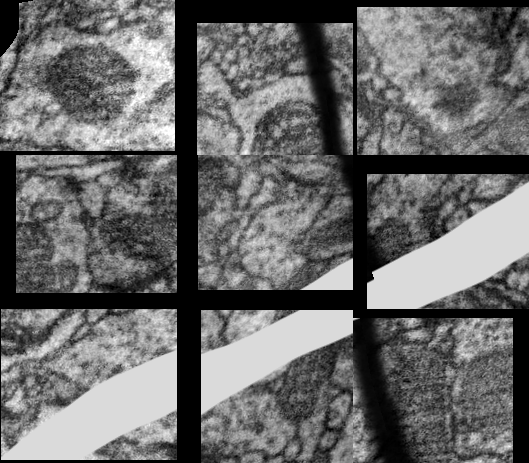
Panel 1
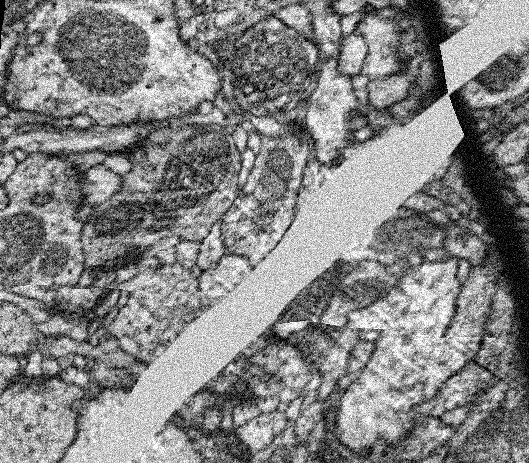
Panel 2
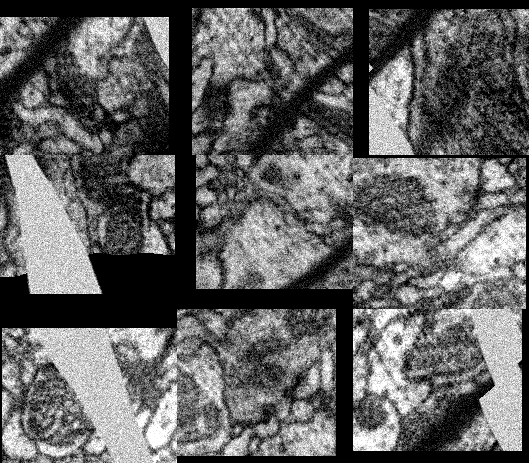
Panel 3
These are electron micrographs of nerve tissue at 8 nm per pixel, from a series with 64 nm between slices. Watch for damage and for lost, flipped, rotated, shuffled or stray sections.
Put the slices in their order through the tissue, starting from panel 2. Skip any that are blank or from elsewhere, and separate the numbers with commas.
2, 1, 3

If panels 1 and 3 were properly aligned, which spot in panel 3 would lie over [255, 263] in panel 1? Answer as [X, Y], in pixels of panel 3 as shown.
[376, 381]

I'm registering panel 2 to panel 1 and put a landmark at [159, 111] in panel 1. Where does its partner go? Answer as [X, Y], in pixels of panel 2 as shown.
[169, 75]

